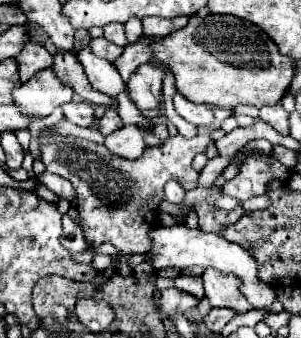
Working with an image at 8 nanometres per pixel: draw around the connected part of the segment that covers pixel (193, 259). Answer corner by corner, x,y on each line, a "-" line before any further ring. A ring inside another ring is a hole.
182,225
154,227
150,237
154,241
154,245
152,245
152,253
154,253
152,267
154,269
160,271
160,269
170,269
170,267
194,267
194,265
212,267
212,269
218,269
222,273
236,275
242,281
240,283
242,295
248,299
248,303
254,309
264,309
264,307
268,307
276,301
276,289
258,277
256,259
246,249
242,249
240,245
234,245
220,235
204,233
200,229
188,229
188,227
182,227

